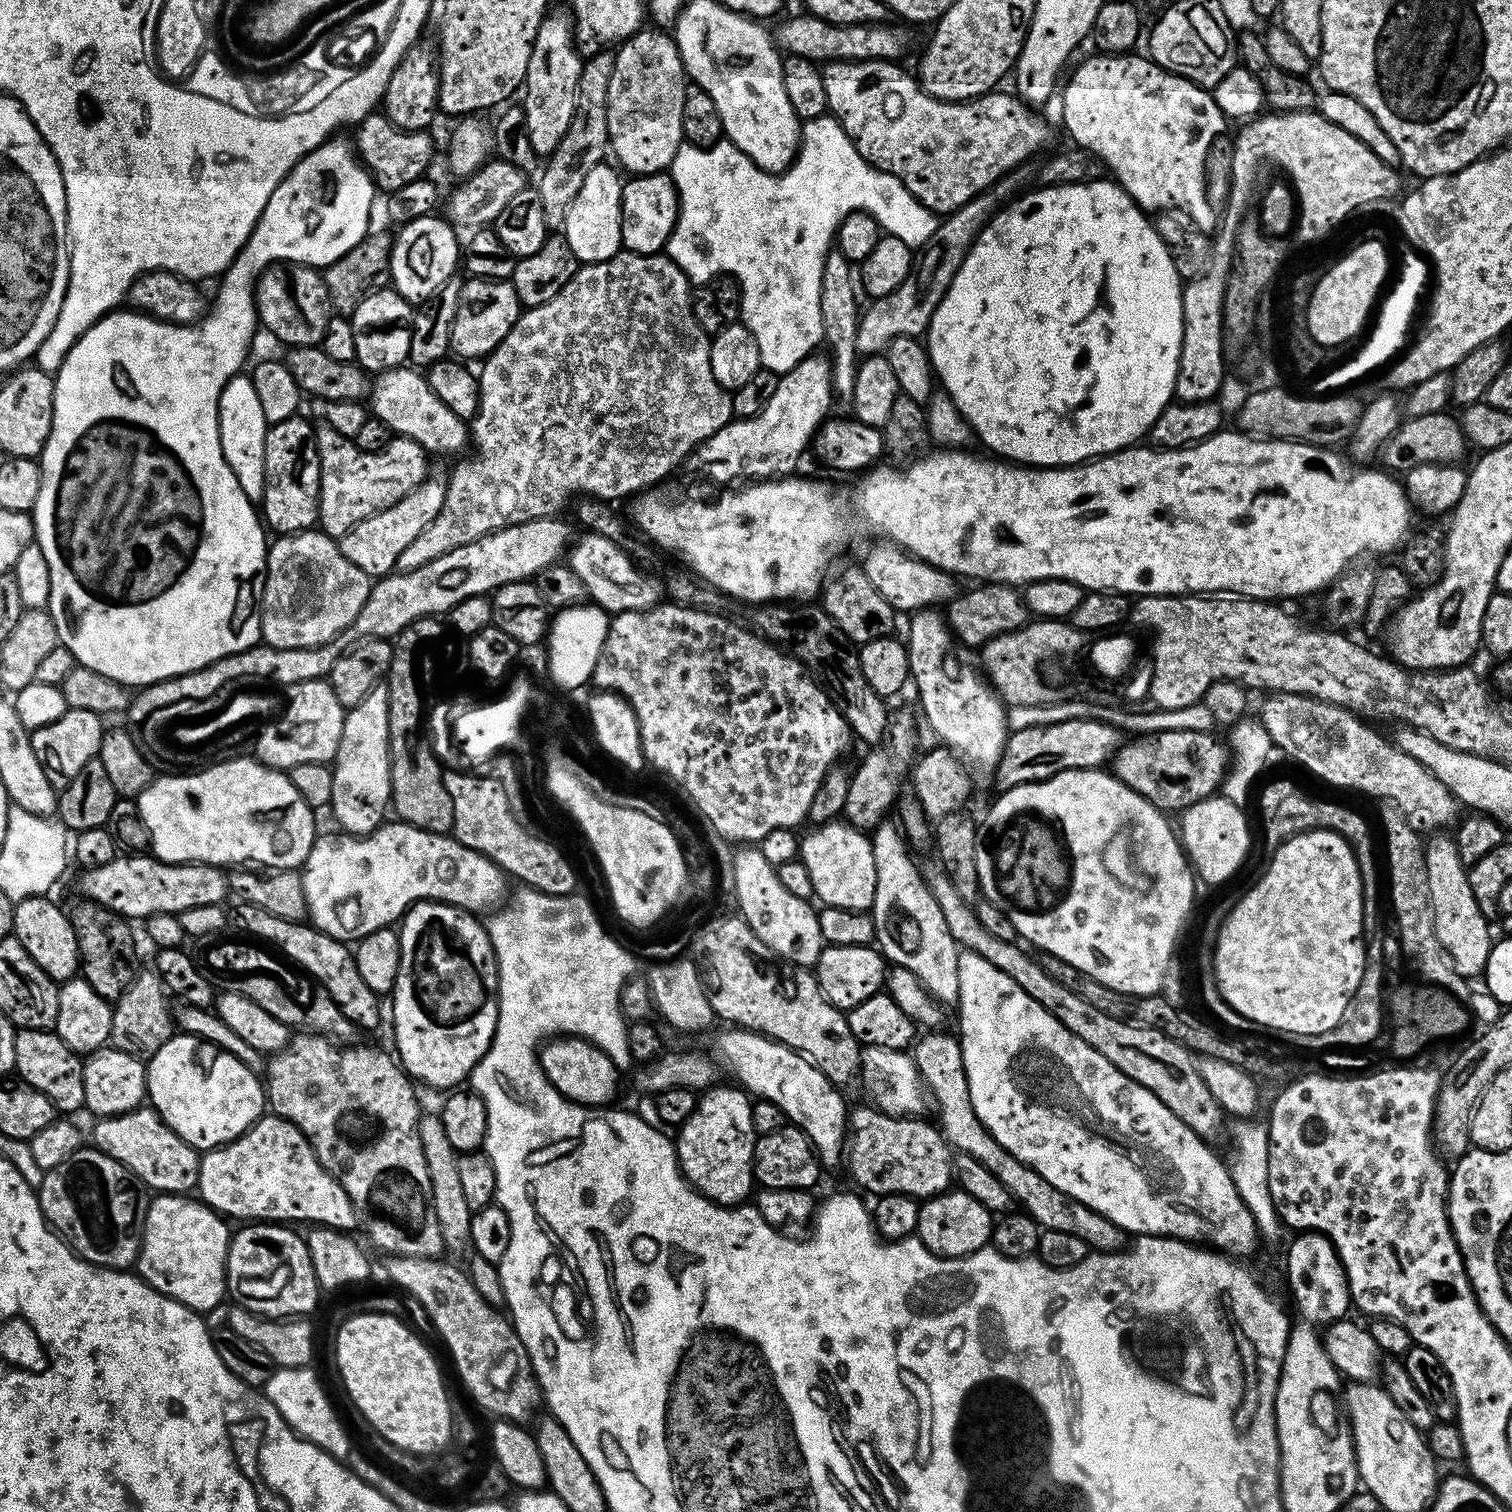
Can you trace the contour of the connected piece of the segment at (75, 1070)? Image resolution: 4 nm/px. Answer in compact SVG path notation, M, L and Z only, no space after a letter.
M20 1028L14 1042L14 1058L19 1079L34 1086L34 1090L46 1094L57 1113L72 1114L68 1112L81 1111L84 1108L84 1060L77 1049L66 1046L63 1036L43 1028Z

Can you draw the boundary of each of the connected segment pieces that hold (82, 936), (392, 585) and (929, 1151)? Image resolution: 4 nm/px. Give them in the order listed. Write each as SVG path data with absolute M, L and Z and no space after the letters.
M80 898L73 908L67 909L68 921L74 926L80 951L79 975L108 1002L115 1002L134 982L136 965L136 936L125 917L110 911L106 906L87 898Z
M524 520L521 524L489 530L486 535L477 536L468 544L460 544L417 569L409 572L396 570L379 577L373 583L362 610L358 610L360 632L369 638L394 638L410 622L424 616L447 614L472 596L487 597L503 584L531 581L537 572L557 563L569 544L568 528L560 520Z
M875 1106L851 1109L846 1136L846 1164L852 1180L873 1197L906 1193L927 1198L949 1191L953 1183L953 1149L939 1127L908 1128L909 1117L894 1117Z

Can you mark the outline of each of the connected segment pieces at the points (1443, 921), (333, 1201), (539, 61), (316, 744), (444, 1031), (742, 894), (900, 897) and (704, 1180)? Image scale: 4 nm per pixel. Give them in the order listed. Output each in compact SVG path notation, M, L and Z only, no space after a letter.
M1432 834L1427 837L1424 844L1424 861L1426 862L1426 882L1430 882L1430 906L1434 914L1434 930L1438 934L1438 942L1446 946L1450 958L1454 958L1454 966L1458 974L1469 978L1479 977L1484 967L1488 965L1488 955L1494 943L1494 936L1488 933L1489 917L1482 914L1478 902L1474 898L1474 890L1470 890L1468 881L1468 868L1464 866L1459 857L1458 846L1455 839L1448 834Z
M265 1114L261 1116L256 1123L251 1124L236 1140L230 1141L229 1144L223 1144L221 1148L205 1151L203 1155L201 1155L198 1196L212 1211L219 1212L220 1215L225 1218L231 1218L231 1216L233 1216L234 1219L240 1220L236 1222L292 1222L288 1220L309 1220L307 1223L312 1226L327 1226L341 1230L352 1230L352 1227L357 1227L358 1224L357 1210L350 1202L346 1190L342 1190L340 1183L320 1165L308 1139L305 1138L289 1120L284 1120L281 1116L275 1114Z
M545 15L538 26L530 66L526 66L526 78L522 85L524 129L530 138L530 146L540 158L552 155L558 142L562 142L562 134L566 134L570 126L576 109L576 86L582 67L582 57L576 51L573 21L567 15L552 15Z
M327 679L298 682L291 685L287 692L288 700L286 696L286 703L279 713L281 716L273 724L272 721L265 723L264 727L259 729L257 736L260 737L256 740L256 750L260 753L259 763L266 765L267 768L287 770L298 766L298 762L335 761L338 742L342 738L342 726L344 725L346 710L342 706L342 702L338 702L331 683Z
M486 994L484 1002L478 1006L478 1010L466 1012L466 1016L454 1018L450 1022L440 1022L430 1018L420 1018L424 1026L418 1026L416 1022L408 1024L408 1020L402 1016L398 1022L398 1014L390 1014L390 1030L396 1039L396 1052L399 1063L413 1081L421 1080L432 1088L455 1089L469 1079L476 1063L488 1053L492 1039L496 1033L496 1023L500 1013L500 1002L494 1002L494 996Z
M759 847L741 848L744 849L732 860L732 880L736 883L736 900L740 903L739 915L781 960L811 969L826 947L818 926L817 909L812 909L809 901L790 894L790 890L782 886L776 868L761 854Z
M887 823L877 824L871 837L877 867L877 886L870 909L876 931L875 943L893 965L905 967L912 972L915 981L933 1001L941 1005L955 1005L958 998L960 957L956 939L950 934L946 918L942 918L942 910L938 910L938 902L934 894L930 894L921 869L918 866L916 868L908 857L909 849L903 835L895 823Z
M736 1086L720 1087L707 1089L697 1099L690 1118L679 1125L680 1133L674 1136L676 1161L685 1180L706 1199L725 1206L740 1206L754 1192L752 1155L758 1133L754 1130L749 1093Z

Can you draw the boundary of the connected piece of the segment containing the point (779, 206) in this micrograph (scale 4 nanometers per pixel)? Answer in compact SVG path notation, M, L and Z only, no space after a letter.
M831 114L819 116L817 120L807 121L802 128L803 147L797 151L790 167L779 174L759 171L755 162L730 142L712 142L707 147L684 142L677 148L676 156L672 160L670 175L672 181L676 184L676 192L680 195L680 217L676 220L672 235L668 239L666 254L679 268L685 269L689 273L705 272L703 275L708 278L727 274L739 284L740 320L744 327L750 330L750 334L754 334L754 342L758 342L760 363L772 374L783 374L794 370L794 366L798 366L798 362L802 362L807 356L813 355L819 349L816 347L821 347L824 340L822 310L819 308L819 292L822 286L824 260L827 258L830 245L833 243L840 223L837 222L836 212L832 212L832 208L824 208L824 204L828 204L828 200L824 200L824 192L832 192L832 188L836 188L836 180L832 180L832 176L824 176L824 172L832 172L832 168L828 168L828 164L824 164L824 160L836 160L836 152L820 152L820 148L816 148L816 140L845 140L849 136L846 133L840 136L843 129L839 120Z

